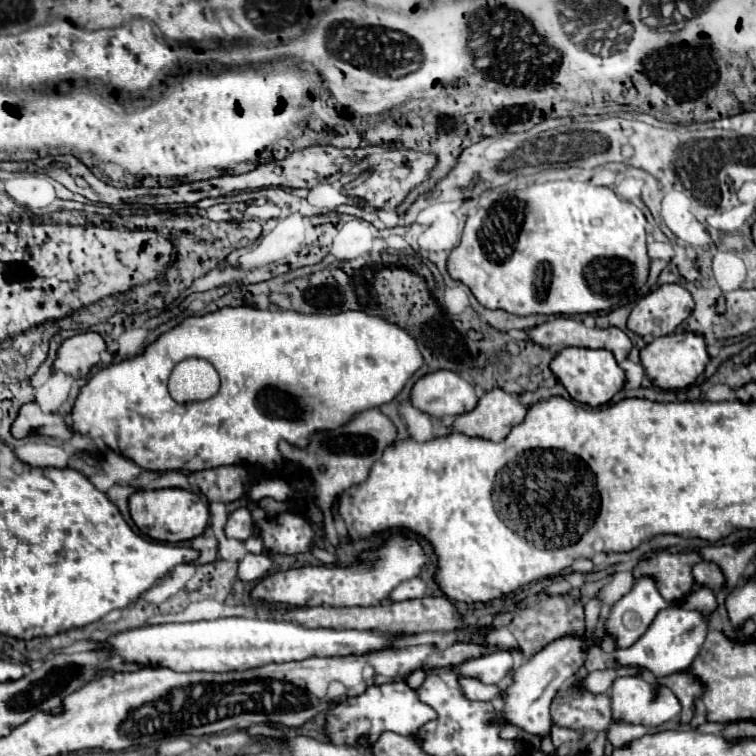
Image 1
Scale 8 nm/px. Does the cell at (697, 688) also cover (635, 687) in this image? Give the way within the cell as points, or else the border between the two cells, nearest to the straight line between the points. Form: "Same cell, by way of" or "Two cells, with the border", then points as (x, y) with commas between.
Two cells, with the border (639, 676), (652, 685), (663, 685), (671, 689), (682, 705), (680, 716)

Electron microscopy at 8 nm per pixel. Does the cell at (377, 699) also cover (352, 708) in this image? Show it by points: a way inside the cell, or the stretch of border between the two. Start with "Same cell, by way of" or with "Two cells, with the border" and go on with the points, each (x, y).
Same cell, by way of (364, 705)

